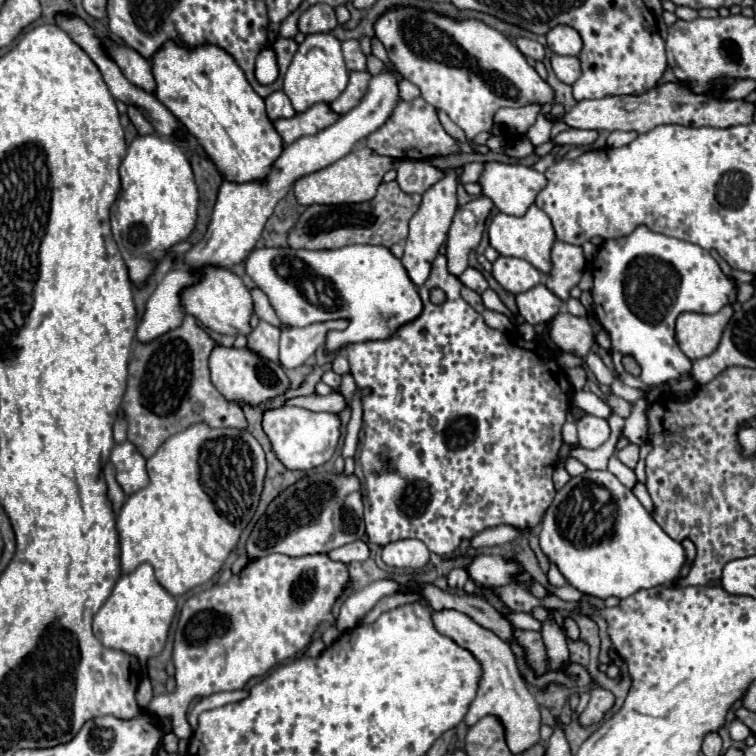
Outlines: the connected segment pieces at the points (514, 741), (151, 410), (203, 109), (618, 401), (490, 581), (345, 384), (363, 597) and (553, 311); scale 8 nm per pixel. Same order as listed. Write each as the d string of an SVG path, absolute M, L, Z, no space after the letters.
M456 610L434 612L432 620L440 634L452 638L458 646L470 650L482 666L478 694L472 700L464 722L468 726L472 726L484 716L496 716L504 726L506 744L512 754L522 754L524 750L538 744L538 740L540 740L540 708L538 708L538 702L536 702L532 690L528 688L524 678L518 674L516 658L514 658L510 646L504 640L500 640L494 632L480 628L476 622L472 622L468 616L464 616L462 612L456 612Z
M186 314L184 322L158 336L152 342L134 342L128 364L128 388L122 398L122 410L128 420L128 442L148 458L172 434L204 422L212 428L246 428L246 418L238 402L226 400L210 382L208 352L214 340Z
M174 40L164 42L150 58L152 74L156 80L154 96L174 114L178 116L178 122L198 138L202 150L214 160L220 174L232 182L250 182L250 180L262 180L272 162L280 156L282 140L280 134L274 130L274 124L268 120L264 112L264 100L252 90L248 80L244 78L244 72L236 64L236 60L214 44L202 44L202 46L180 46Z
M608 394L606 404L612 408L612 412L614 412L614 414L618 414L618 416L622 416L622 418L628 418L628 416L630 416L630 412L632 412L632 404L630 404L630 402L626 402L624 398L614 396L614 394Z
M476 556L468 564L470 578L480 586L506 586L512 584L512 574L522 570L516 562L508 562L500 556Z
M351 374L342 376L340 390L345 397L346 402L350 405L356 390L356 384Z
M378 580L372 582L370 586L352 592L348 596L348 600L344 600L342 608L340 608L340 616L338 616L338 630L340 632L348 632L356 626L356 622L360 622L372 608L374 604L384 598L384 596L392 596L398 592L398 584L392 580Z
M538 284L538 286L518 294L516 306L518 306L520 316L528 324L536 326L536 324L552 320L560 312L562 302L556 296L552 296L552 292L548 292L548 288L544 284Z

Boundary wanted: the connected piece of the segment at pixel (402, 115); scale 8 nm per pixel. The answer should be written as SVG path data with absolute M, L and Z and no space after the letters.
M414 98L410 102L400 102L394 108L392 122L386 122L382 128L372 132L366 138L366 146L380 156L390 156L396 160L428 160L428 158L448 158L458 154L460 148L456 140L442 128L436 108L430 106L424 98Z

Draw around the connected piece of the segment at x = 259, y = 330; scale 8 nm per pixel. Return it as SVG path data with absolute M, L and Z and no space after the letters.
M262 320L248 336L248 348L252 348L254 352L258 352L268 360L278 360L278 342L280 342L280 328L266 324Z

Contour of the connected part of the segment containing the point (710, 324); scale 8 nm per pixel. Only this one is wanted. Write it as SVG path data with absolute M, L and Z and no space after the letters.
M724 306L716 314L682 312L676 320L676 342L680 350L690 358L704 358L718 348L720 336L728 320L732 318L732 306Z

